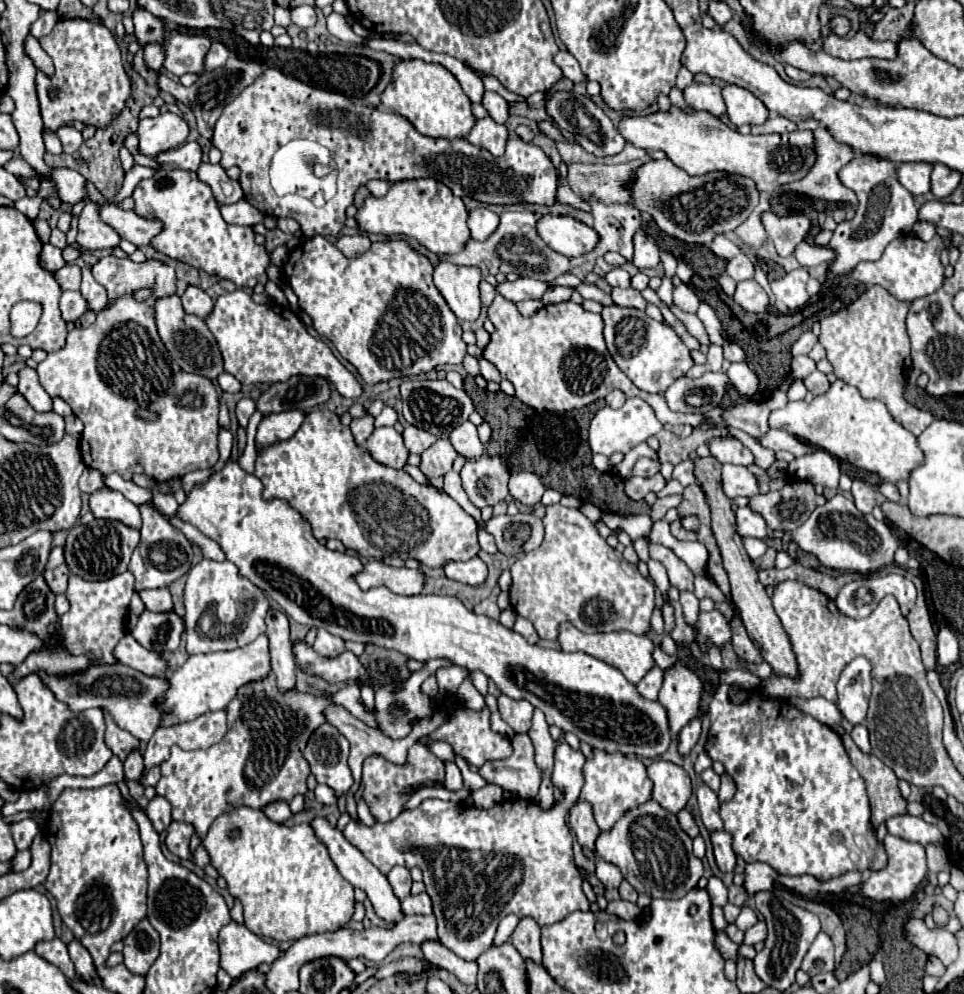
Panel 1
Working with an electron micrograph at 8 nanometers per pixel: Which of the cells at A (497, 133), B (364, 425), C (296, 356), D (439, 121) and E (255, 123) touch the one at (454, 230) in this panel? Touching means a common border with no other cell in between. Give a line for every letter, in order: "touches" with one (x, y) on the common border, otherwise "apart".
A: apart
B: apart
C: apart
D: apart
E: touches (435, 180)

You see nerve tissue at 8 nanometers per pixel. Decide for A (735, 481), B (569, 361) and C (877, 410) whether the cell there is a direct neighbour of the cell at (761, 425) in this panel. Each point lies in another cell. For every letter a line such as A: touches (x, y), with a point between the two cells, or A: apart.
A: apart
B: touches (724, 418)
C: touches (768, 418)

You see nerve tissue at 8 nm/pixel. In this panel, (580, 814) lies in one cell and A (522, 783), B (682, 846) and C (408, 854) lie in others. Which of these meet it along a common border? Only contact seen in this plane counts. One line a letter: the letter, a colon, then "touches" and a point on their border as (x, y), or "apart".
A: apart
B: touches (595, 840)
C: touches (569, 828)

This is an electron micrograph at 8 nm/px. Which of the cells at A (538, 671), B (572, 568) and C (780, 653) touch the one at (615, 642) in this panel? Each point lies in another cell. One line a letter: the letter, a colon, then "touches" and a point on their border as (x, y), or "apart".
A: touches (599, 660)
B: touches (595, 631)
C: apart

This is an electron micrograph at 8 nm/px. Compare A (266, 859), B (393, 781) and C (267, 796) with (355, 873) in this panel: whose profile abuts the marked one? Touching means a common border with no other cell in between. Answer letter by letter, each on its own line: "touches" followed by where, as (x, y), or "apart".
A: touches (331, 857)
B: apart
C: apart

